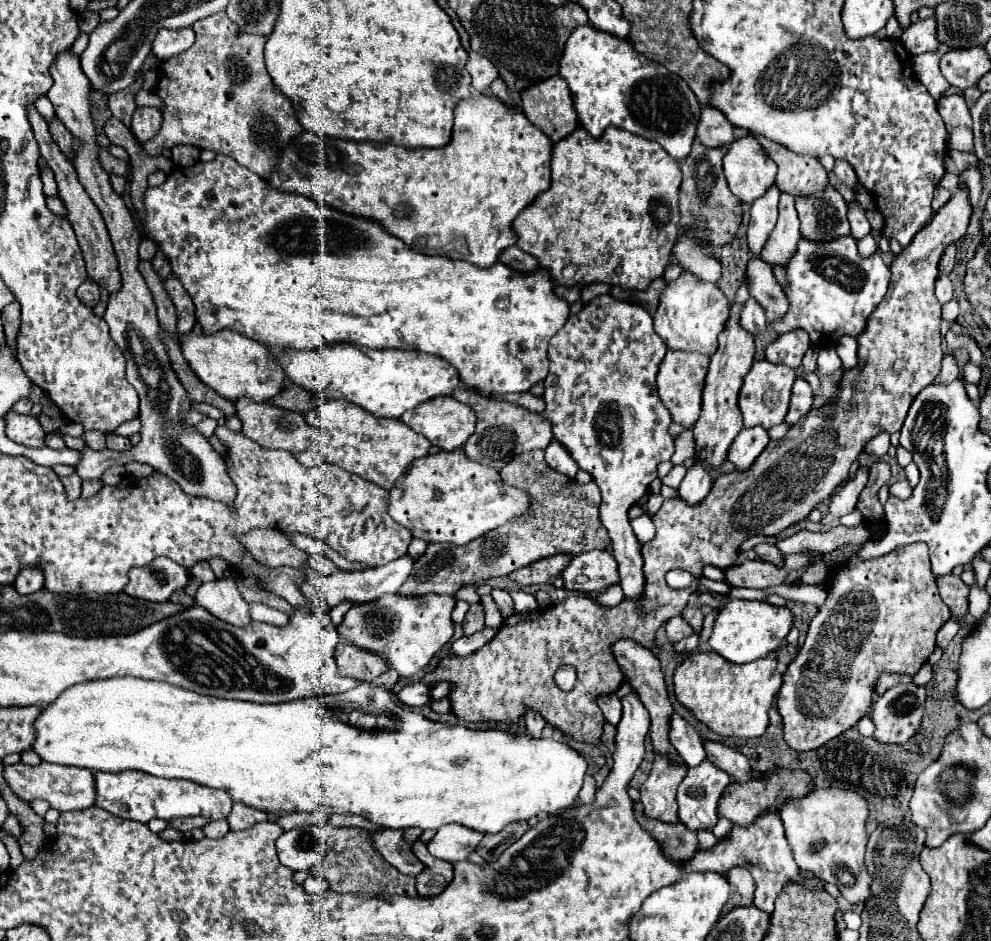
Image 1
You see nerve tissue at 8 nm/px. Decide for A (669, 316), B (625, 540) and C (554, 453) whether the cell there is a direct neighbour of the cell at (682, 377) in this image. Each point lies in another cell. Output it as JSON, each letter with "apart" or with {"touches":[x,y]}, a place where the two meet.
{"A":{"touches":[690,351]},"B":{"touches":[657,389]},"C":"apart"}

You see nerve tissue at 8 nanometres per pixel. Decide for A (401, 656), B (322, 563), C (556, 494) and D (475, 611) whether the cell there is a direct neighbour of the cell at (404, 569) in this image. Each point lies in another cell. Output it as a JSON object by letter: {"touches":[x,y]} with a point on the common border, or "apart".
{"A":{"touches":[375,599]},"B":{"touches":[320,573]},"C":{"touches":[409,575]},"D":"apart"}

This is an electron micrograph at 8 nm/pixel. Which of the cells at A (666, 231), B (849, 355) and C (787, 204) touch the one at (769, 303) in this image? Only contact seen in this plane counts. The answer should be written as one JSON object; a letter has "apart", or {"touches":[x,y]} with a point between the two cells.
{"A":"apart","B":"apart","C":{"touches":[765,261]}}

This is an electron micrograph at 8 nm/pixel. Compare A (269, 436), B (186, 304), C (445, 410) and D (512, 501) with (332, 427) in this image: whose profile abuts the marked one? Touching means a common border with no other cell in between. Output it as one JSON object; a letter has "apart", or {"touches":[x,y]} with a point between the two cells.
{"A":{"touches":[309,436]},"B":"apart","C":{"touches":[415,431]},"D":{"touches":[407,469]}}

